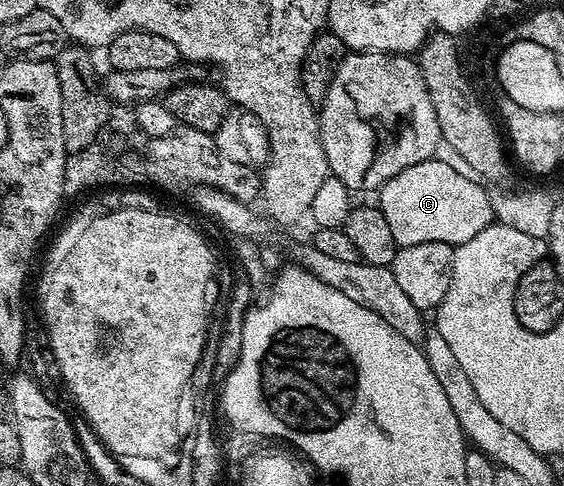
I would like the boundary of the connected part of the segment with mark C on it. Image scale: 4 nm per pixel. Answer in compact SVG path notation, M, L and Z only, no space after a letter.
M431 159L416 163L388 179L377 194L376 205L384 219L388 219L388 231L392 231L395 246L439 241L457 247L468 243L472 235L484 231L495 220L490 205L491 194L481 187L461 168Z

